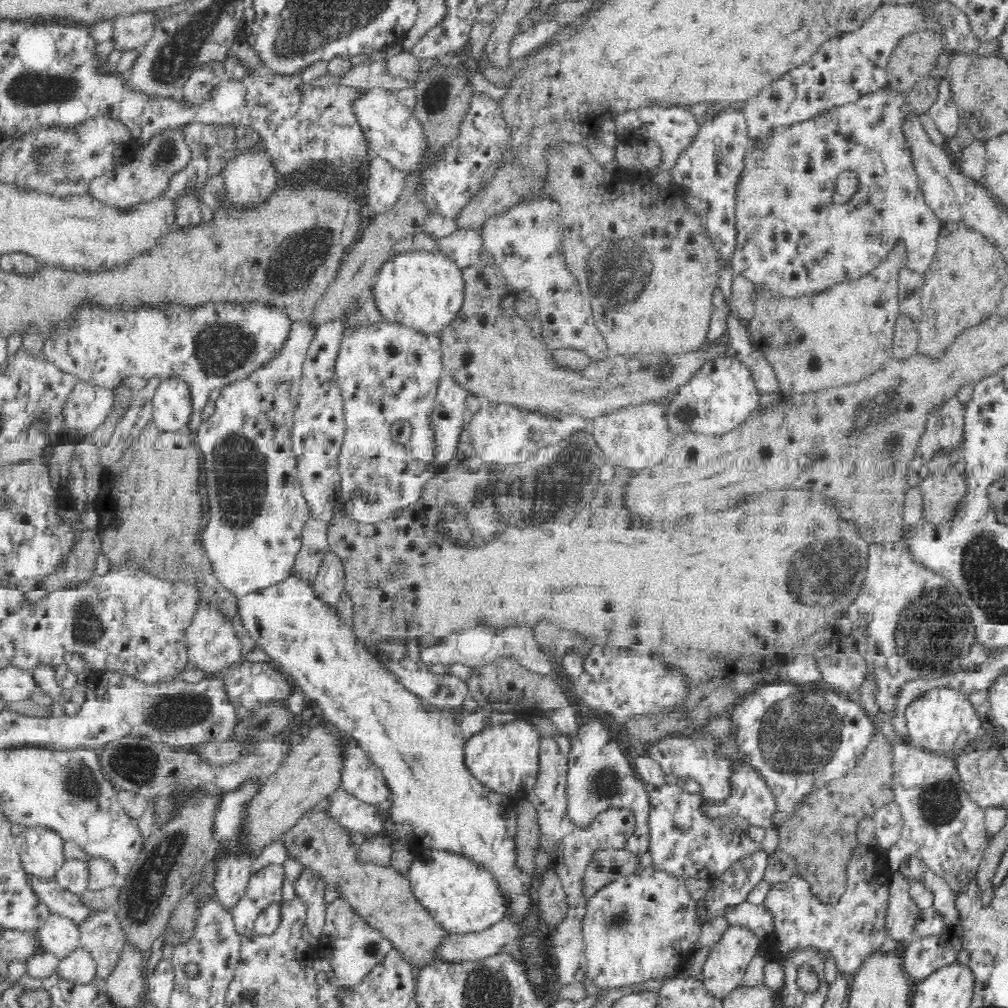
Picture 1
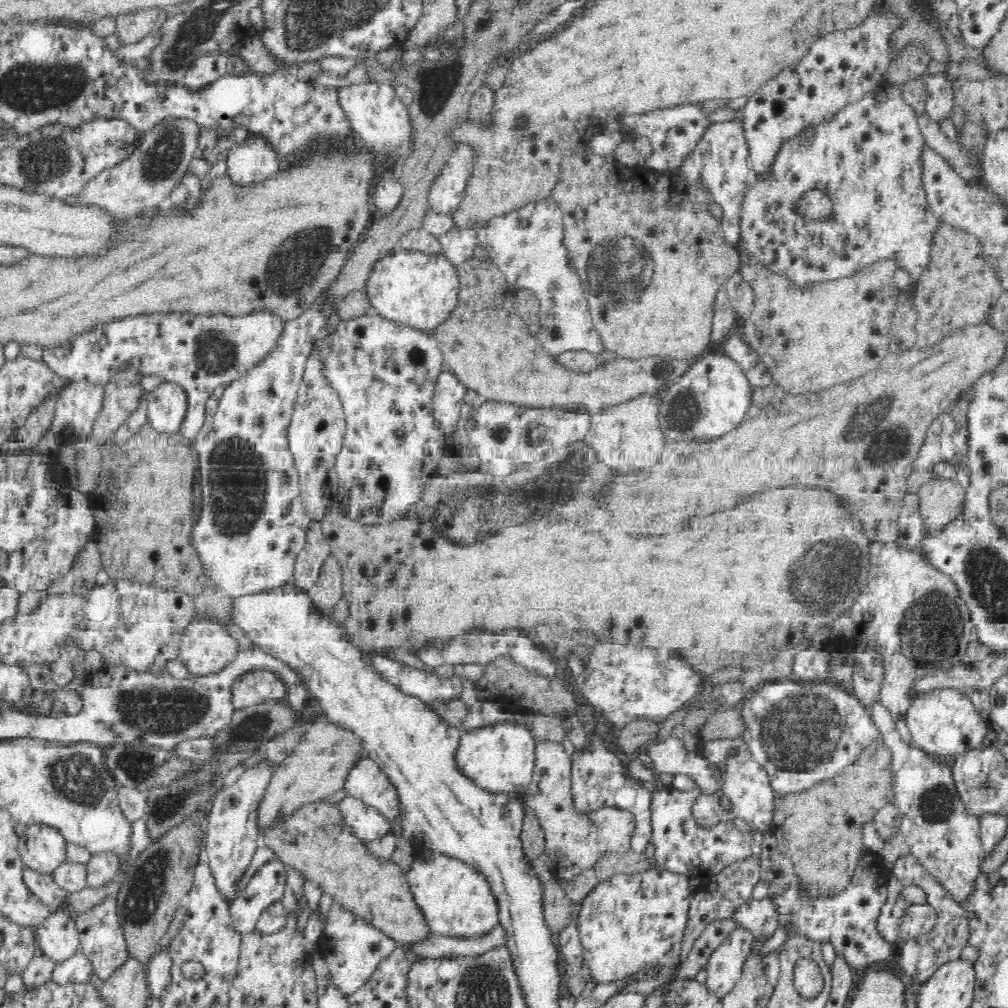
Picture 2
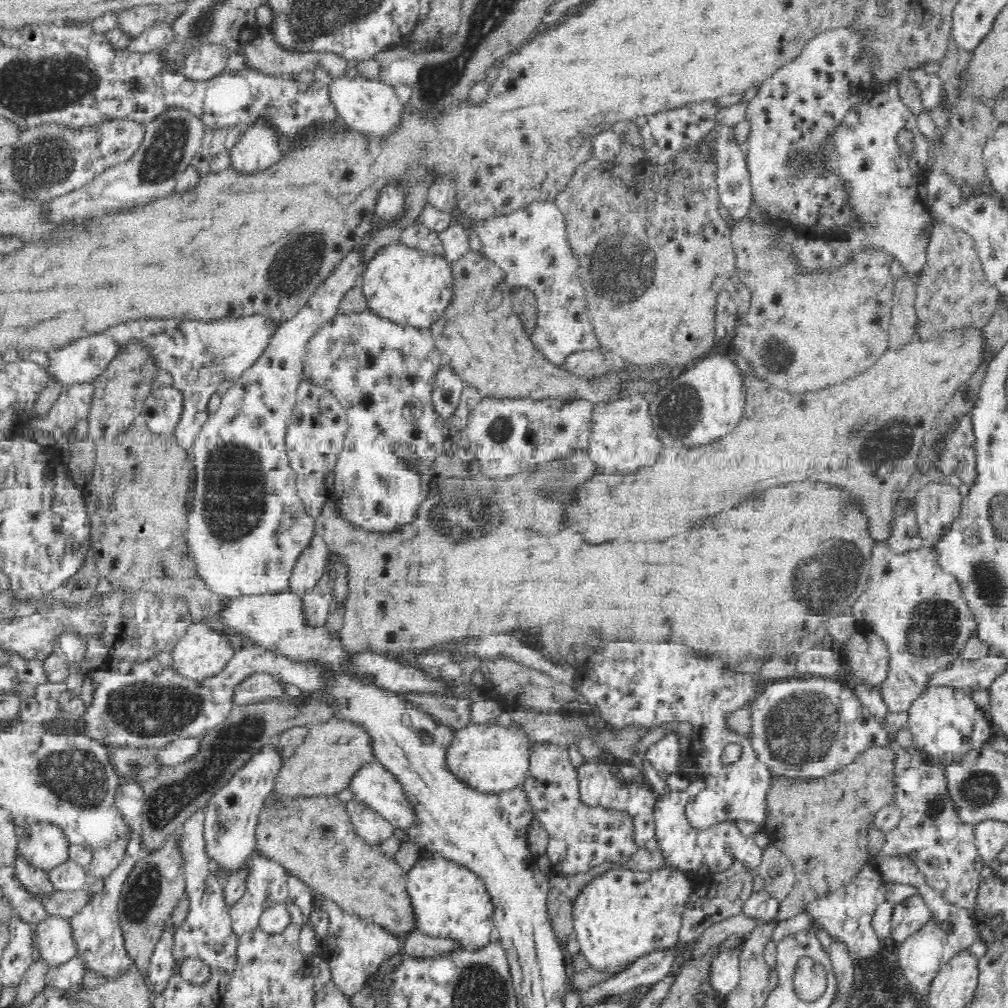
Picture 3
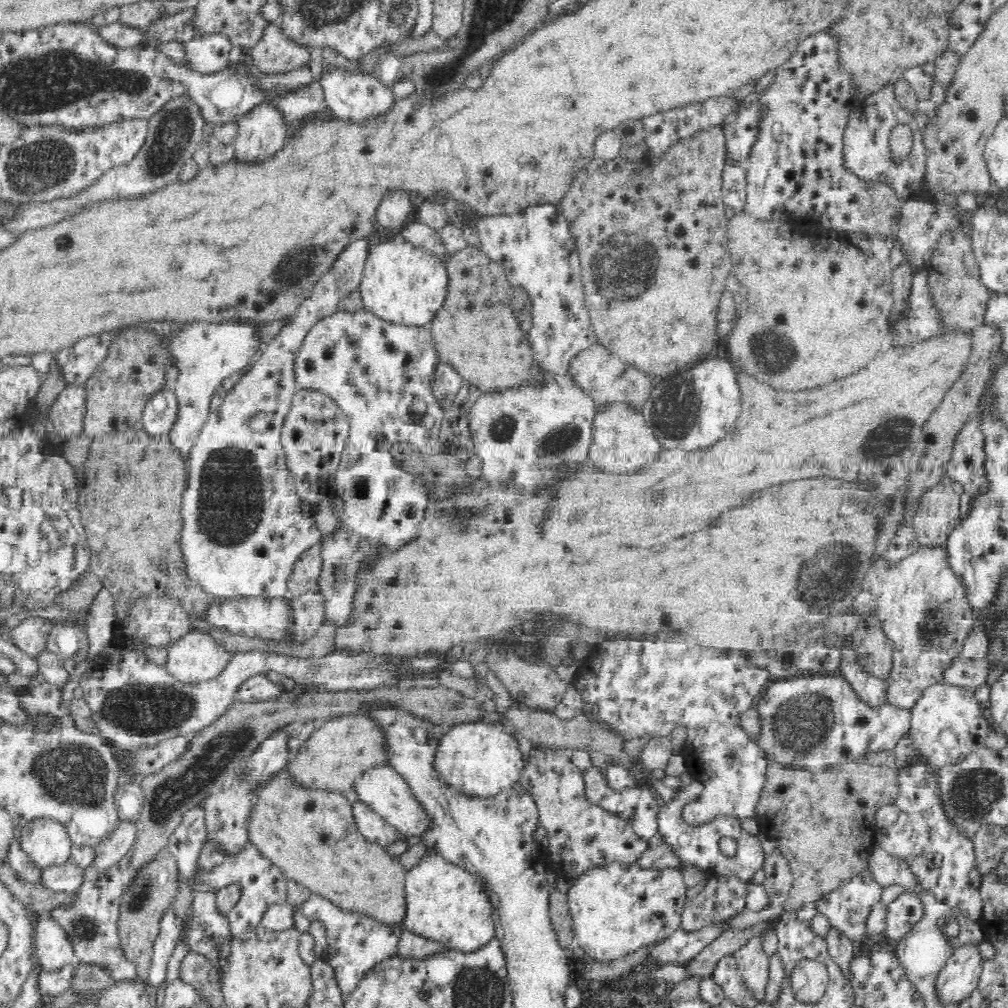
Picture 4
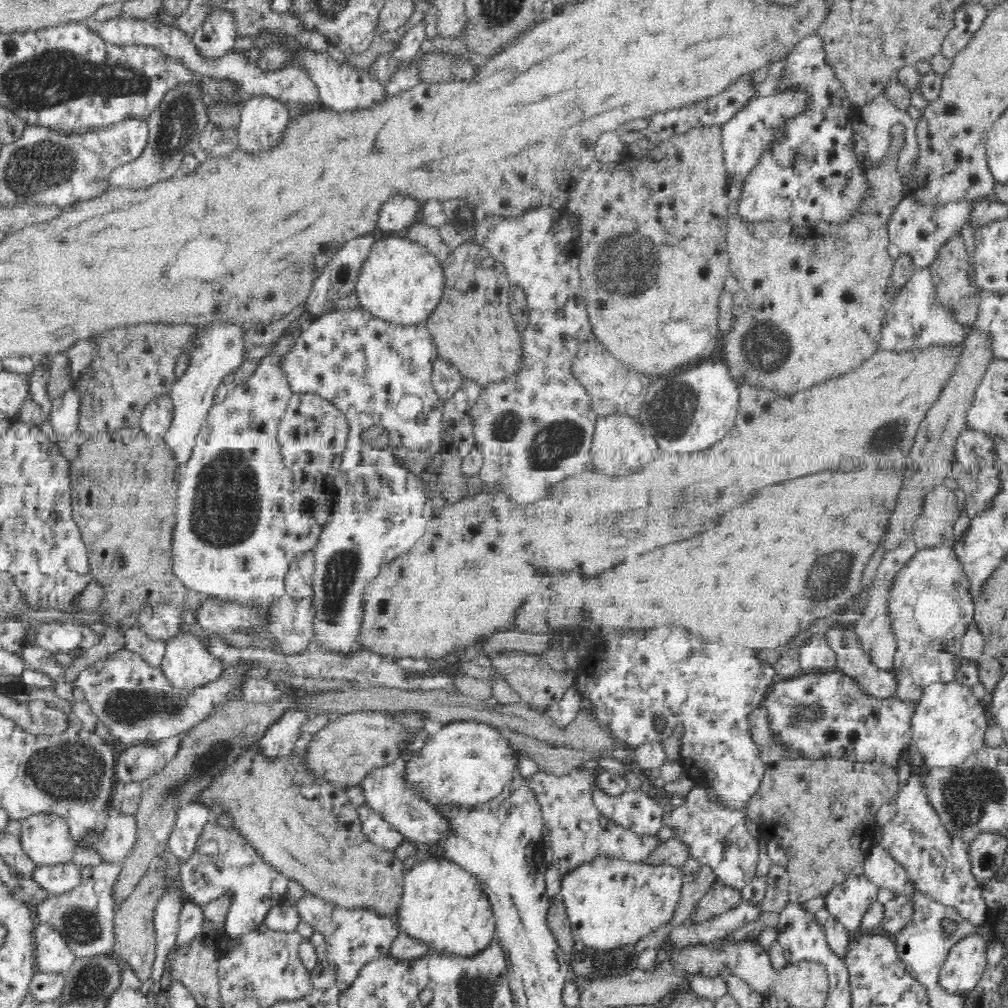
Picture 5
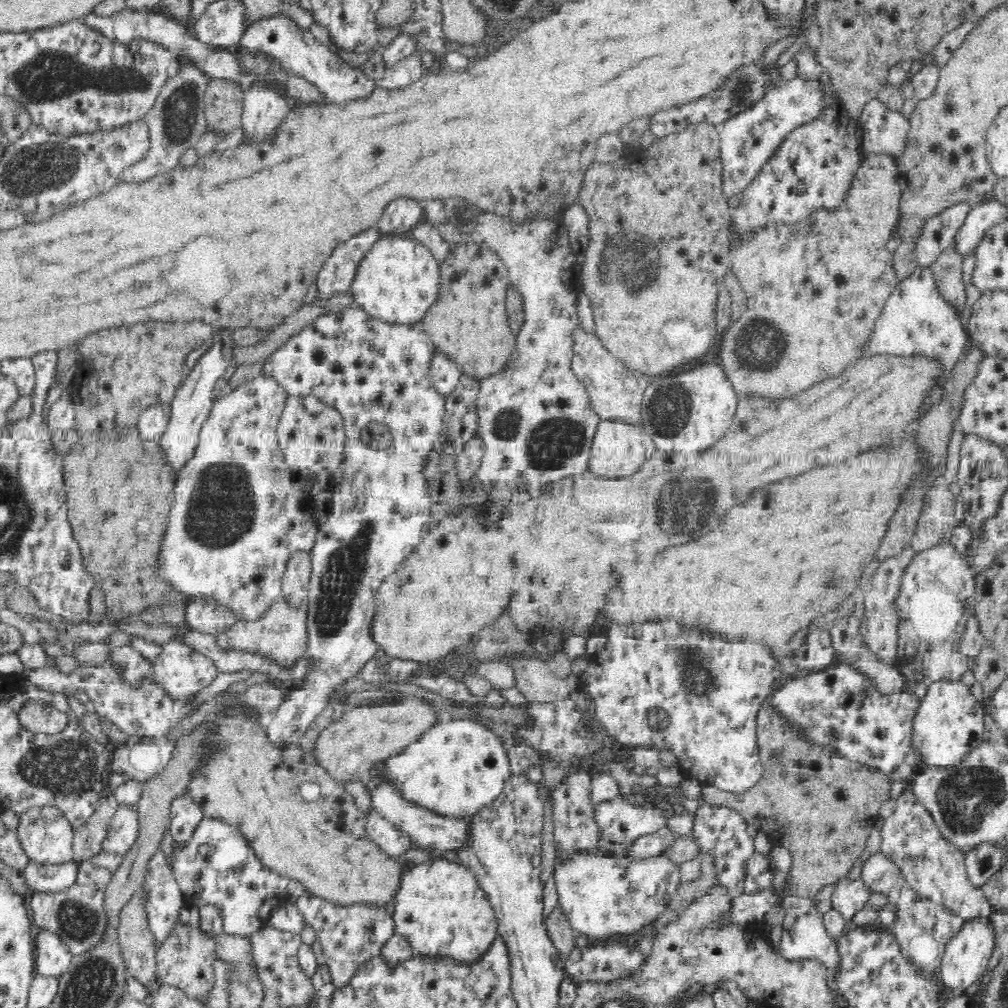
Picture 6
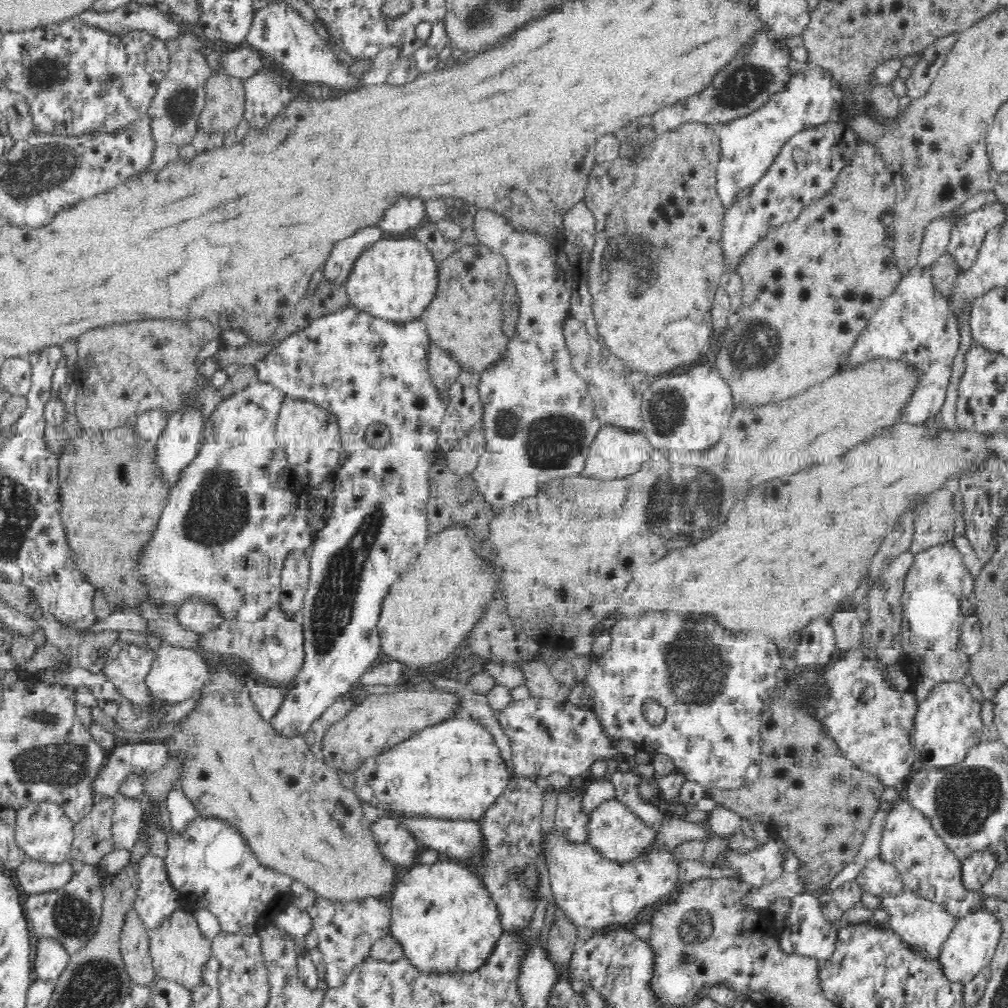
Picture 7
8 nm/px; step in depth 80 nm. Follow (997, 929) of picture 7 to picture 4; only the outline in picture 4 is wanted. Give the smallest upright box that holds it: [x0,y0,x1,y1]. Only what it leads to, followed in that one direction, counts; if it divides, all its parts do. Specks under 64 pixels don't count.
[935,942,982,1006]

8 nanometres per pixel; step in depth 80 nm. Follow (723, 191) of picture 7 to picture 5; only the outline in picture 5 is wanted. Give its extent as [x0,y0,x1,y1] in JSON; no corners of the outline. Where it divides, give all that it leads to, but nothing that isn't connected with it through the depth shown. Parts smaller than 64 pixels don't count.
[721,92,805,182]

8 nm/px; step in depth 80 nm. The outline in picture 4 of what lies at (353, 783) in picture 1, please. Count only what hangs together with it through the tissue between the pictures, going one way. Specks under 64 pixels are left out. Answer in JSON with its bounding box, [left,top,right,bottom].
[353,765,430,841]

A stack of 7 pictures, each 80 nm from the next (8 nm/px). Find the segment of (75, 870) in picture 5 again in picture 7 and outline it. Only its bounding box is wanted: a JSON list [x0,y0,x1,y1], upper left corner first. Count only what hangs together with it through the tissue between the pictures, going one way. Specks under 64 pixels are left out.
[12,859,73,895]

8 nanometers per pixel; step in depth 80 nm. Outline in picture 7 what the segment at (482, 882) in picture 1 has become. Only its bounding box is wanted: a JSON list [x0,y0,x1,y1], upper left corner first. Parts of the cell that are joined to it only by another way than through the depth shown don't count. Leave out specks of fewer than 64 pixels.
[390,859,503,972]

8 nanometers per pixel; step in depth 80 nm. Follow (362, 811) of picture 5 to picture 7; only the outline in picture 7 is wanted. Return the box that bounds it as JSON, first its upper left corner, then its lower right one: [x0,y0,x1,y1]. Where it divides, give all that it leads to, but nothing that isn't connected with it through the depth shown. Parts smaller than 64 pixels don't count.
[370,816,420,866]

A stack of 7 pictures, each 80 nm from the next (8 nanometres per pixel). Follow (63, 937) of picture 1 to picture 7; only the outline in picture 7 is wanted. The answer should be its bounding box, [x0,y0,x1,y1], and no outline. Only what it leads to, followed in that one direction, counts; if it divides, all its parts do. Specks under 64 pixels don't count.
[34,937,69,981]

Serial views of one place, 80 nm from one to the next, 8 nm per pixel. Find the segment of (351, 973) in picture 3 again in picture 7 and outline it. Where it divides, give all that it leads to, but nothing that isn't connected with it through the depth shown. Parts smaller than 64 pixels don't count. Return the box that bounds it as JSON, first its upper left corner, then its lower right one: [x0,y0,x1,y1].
[295,889,391,988]

